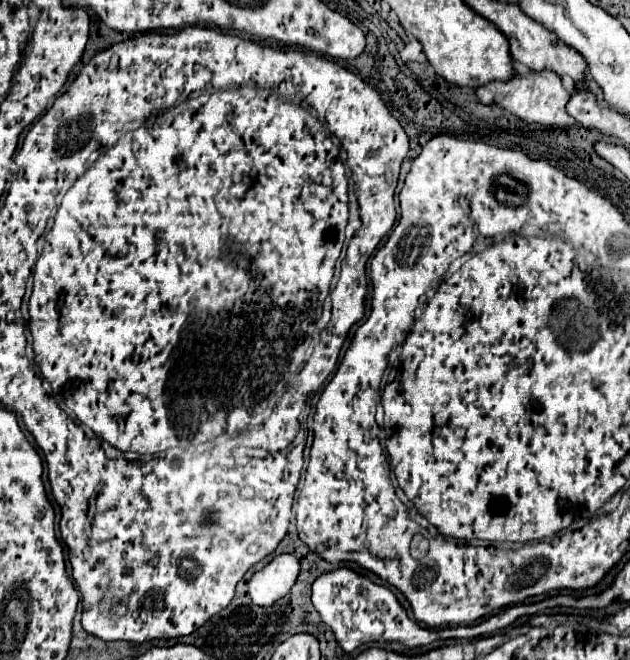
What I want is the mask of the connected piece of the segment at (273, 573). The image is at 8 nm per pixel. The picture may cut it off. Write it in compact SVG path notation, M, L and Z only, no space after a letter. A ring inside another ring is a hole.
M276 555L266 567L256 571L248 581L248 595L256 605L268 607L282 599L294 585L300 571L300 563L294 555Z

